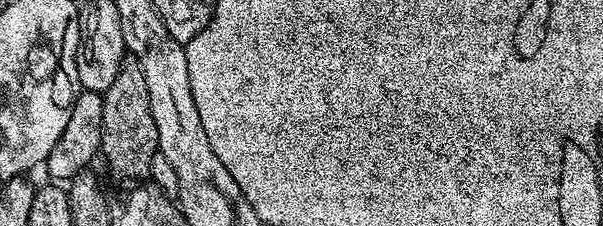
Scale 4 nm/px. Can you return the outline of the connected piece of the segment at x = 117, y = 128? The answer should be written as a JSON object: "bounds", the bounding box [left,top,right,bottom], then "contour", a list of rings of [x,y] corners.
{"bounds":[102,59,159,183],"contour":[[[134,59],[124,60],[113,83],[109,83],[102,95],[102,160],[107,160],[113,172],[128,177],[132,183],[150,178],[153,155],[159,152],[159,136],[157,123],[153,123],[153,111],[149,107],[149,87],[145,84],[145,71],[141,71],[141,63]]]}

